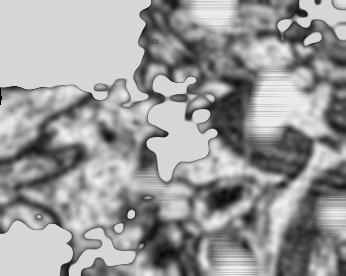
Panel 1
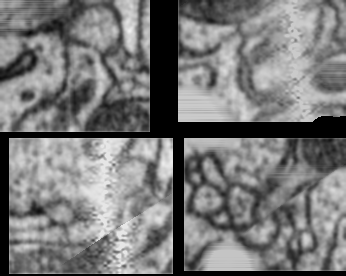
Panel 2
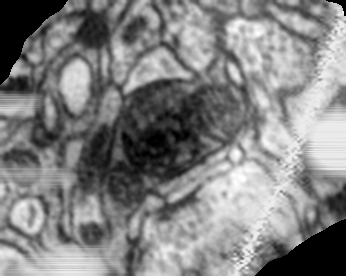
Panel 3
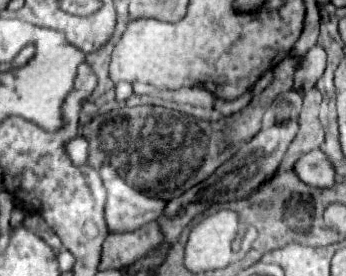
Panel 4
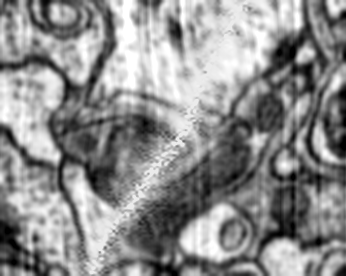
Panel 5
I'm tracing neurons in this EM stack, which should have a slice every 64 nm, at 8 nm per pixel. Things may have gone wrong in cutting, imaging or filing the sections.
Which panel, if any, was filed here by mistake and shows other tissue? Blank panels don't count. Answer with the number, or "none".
1

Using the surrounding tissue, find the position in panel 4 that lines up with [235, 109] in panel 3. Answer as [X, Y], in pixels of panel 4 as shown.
[100, 129]

